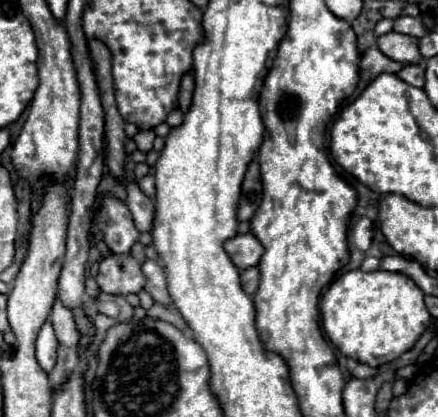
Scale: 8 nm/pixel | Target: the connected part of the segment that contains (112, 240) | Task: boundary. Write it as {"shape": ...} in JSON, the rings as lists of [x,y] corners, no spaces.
{"shape":[[[107,196],[95,216],[97,228],[103,232],[107,246],[115,254],[127,254],[131,252],[133,244],[139,240],[139,232],[135,230],[133,218],[129,208],[117,200]]]}

